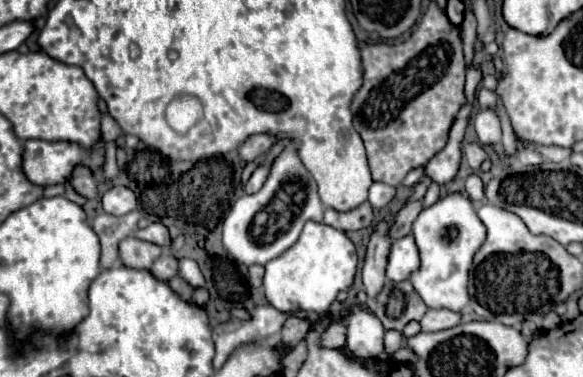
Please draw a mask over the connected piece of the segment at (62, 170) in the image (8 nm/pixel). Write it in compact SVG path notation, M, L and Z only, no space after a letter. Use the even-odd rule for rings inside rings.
M29 139L25 141L23 171L31 183L47 187L69 181L75 165L85 163L91 169L99 169L103 167L103 159L103 141L99 141L91 151L85 151L79 145L67 141L49 143Z

